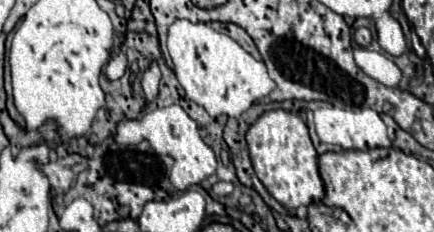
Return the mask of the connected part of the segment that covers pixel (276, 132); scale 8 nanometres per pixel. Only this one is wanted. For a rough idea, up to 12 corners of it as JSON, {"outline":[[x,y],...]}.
{"outline":[[263,113],[247,131],[253,169],[289,209],[325,197],[301,117]]}

